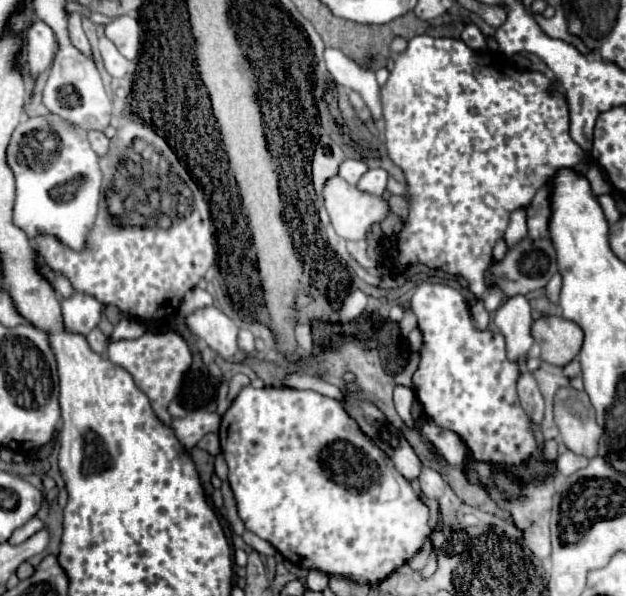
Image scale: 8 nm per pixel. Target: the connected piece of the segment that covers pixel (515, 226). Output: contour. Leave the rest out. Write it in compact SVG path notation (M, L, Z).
M524 208L514 210L512 216L510 216L510 224L508 224L506 232L504 232L504 240L506 240L508 246L514 246L526 234L528 234L528 226L526 226L526 212L524 212Z

